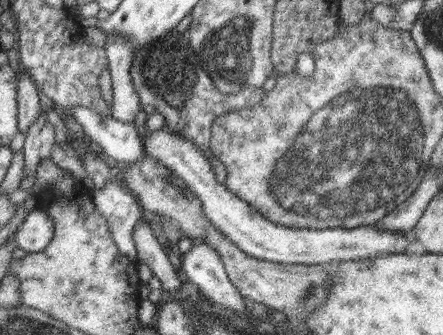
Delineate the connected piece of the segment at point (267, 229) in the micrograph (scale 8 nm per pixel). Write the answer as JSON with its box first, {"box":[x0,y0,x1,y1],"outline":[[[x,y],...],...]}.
{"box":[142,126,411,266],"outline":[[[164,126],[161,129],[147,131],[142,139],[146,155],[161,162],[193,190],[210,223],[237,248],[256,259],[283,263],[287,266],[289,264],[332,265],[352,260],[373,259],[379,255],[403,254],[407,246],[411,245],[406,232],[379,231],[373,224],[349,230],[345,228],[295,229],[279,226],[263,218],[263,215],[247,204],[247,201],[237,198],[224,183],[219,183],[212,170],[211,160],[207,159],[202,151],[186,137]]]}

